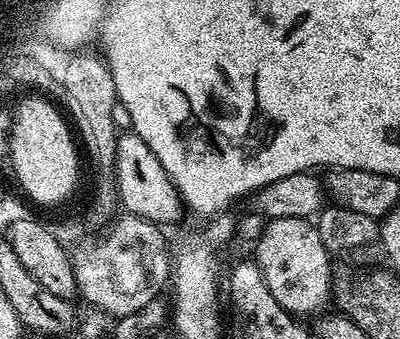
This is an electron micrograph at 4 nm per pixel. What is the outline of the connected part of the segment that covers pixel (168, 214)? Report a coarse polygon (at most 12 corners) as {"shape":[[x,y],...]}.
{"shape":[[141,134],[117,136],[122,211],[167,225],[184,204]]}

